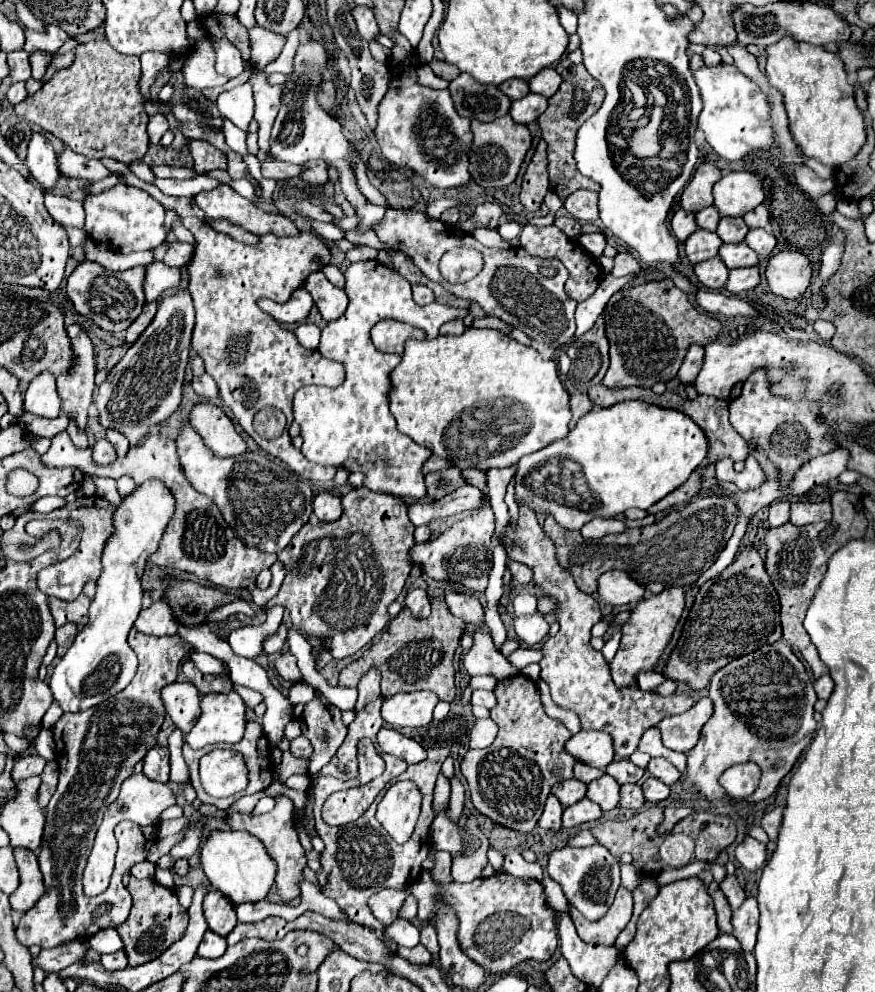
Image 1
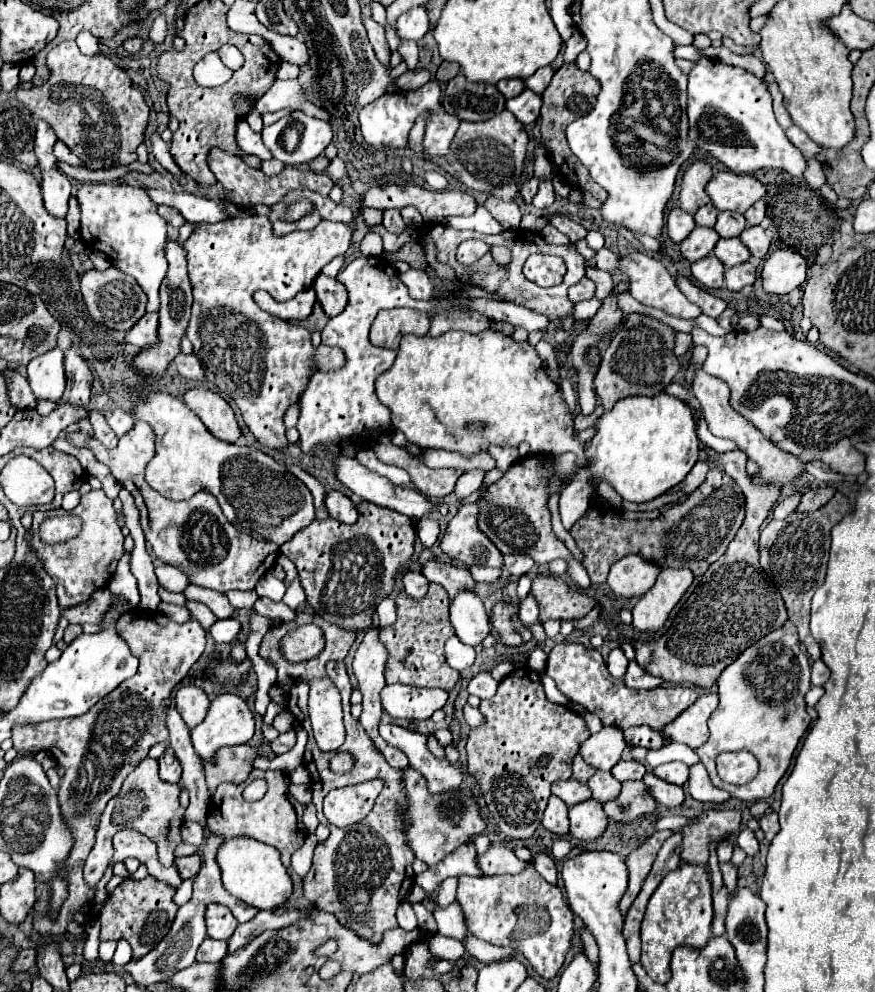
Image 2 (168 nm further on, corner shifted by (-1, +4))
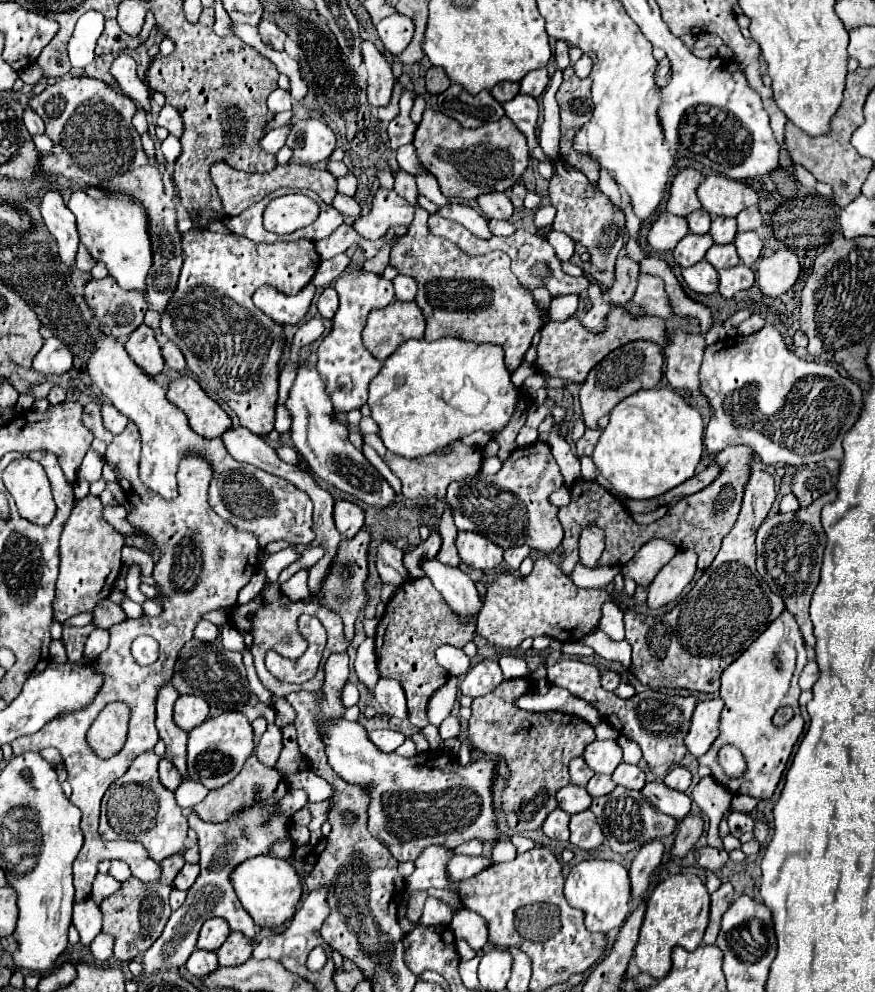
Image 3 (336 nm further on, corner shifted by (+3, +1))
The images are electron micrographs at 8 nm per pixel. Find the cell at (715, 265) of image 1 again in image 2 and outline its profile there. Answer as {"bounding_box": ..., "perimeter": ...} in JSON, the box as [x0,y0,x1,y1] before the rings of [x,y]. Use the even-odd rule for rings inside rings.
{"bounding_box":[691,255,725,289],"perimeter":[[[709,255],[701,261],[691,263],[691,273],[707,289],[719,289],[725,283],[725,279],[723,279],[725,277],[725,267],[715,255]]]}

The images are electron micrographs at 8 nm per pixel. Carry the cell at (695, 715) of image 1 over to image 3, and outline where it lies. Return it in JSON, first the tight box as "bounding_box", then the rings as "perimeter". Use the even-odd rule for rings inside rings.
{"bounding_box":[685,698,725,758],"perimeter":[[[713,698],[697,704],[689,734],[685,738],[685,744],[693,756],[699,758],[713,746],[713,740],[717,738],[719,732],[719,720],[721,720],[719,716],[723,706],[725,702],[721,698]]]}

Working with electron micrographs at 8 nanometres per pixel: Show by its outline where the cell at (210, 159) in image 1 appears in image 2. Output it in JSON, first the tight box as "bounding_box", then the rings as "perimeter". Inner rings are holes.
{"bounding_box":[207,149,333,207],"perimeter":[[[211,149],[209,151],[207,165],[213,171],[213,175],[217,177],[217,181],[225,187],[225,191],[227,191],[225,199],[239,205],[239,207],[249,207],[249,205],[257,205],[257,203],[273,207],[275,203],[279,203],[293,189],[311,189],[311,191],[315,191],[323,197],[329,197],[329,191],[333,187],[333,181],[325,173],[301,171],[301,169],[295,169],[295,167],[285,167],[279,175],[267,177],[259,169],[253,169],[253,167],[245,165],[245,161],[239,155],[229,155],[221,149]]]}

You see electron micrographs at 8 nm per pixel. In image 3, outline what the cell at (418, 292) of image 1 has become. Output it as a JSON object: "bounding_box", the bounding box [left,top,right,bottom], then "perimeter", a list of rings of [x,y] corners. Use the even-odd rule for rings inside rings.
{"bounding_box":[393,276,417,300],"perimeter":[[[395,276],[393,278],[395,286],[395,300],[415,300],[417,294],[417,284],[409,276]]]}

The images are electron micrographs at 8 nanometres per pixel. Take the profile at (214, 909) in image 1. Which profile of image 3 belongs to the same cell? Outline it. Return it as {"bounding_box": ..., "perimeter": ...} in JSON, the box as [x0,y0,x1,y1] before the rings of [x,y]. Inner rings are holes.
{"bounding_box":[197,918,231,950],"perimeter":[[[211,918],[203,924],[201,932],[199,932],[199,940],[197,940],[197,948],[203,950],[217,950],[227,936],[231,934],[229,924],[223,918]]]}

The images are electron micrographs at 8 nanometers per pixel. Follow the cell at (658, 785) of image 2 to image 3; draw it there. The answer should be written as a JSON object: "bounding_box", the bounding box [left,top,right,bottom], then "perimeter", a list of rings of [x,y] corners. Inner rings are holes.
{"bounding_box":[641,780,691,820],"perimeter":[[[653,780],[649,784],[645,784],[643,792],[641,792],[657,810],[661,810],[663,814],[669,814],[677,820],[685,818],[691,810],[691,798],[683,792],[671,790],[667,788],[661,780]]]}

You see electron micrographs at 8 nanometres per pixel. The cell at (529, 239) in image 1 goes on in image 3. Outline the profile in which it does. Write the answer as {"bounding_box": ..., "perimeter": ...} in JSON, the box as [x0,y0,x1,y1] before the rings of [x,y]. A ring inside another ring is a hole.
{"bounding_box":[549,294,579,322],"perimeter":[[[567,294],[567,296],[553,298],[551,306],[549,306],[549,318],[559,320],[559,322],[571,318],[577,310],[577,300],[579,300],[577,294]]]}

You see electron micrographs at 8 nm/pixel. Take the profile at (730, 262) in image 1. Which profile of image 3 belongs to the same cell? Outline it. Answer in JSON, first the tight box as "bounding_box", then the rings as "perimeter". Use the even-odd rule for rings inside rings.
{"bounding_box":[707,244,741,270],"perimeter":[[[713,244],[709,250],[707,250],[707,262],[711,262],[717,270],[721,268],[731,268],[731,266],[737,266],[741,260],[737,256],[737,250],[733,244],[725,244],[725,246],[719,246],[719,244]]]}

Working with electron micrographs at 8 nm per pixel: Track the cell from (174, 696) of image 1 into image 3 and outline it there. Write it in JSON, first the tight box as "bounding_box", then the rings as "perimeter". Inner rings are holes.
{"bounding_box":[175,696,209,732],"perimeter":[[[179,696],[175,702],[175,724],[185,732],[197,728],[209,714],[209,704],[199,696]]]}

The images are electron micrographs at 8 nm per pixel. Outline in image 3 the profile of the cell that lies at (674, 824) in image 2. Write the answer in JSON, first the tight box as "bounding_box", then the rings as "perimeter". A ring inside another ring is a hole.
{"bounding_box":[728,812,755,838],"perimeter":[[[734,812],[728,817],[728,825],[731,829],[731,834],[739,838],[745,832],[752,832],[755,822],[750,815]]]}

